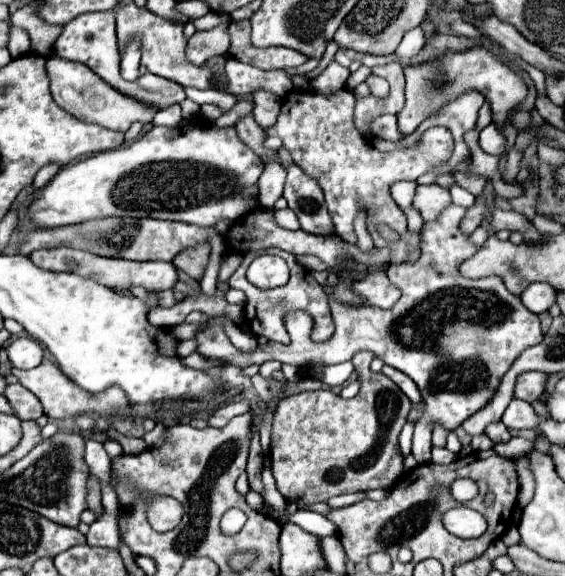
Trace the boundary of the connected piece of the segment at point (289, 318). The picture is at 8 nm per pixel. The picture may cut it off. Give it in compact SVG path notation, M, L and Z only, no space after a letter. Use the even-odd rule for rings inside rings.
M450 204L434 222L424 224L422 256L418 262L388 268L388 276L398 276L398 282L402 282L402 298L392 310L346 306L330 298L336 328L330 340L312 342L312 316L304 310L292 310L284 316L292 342L288 346L268 342L254 352L240 352L228 340L222 320L210 318L196 336L198 352L238 368L264 364L268 360L306 368L312 364L340 364L350 360L358 350L370 350L384 364L408 374L420 388L424 404L414 426L412 454L420 464L430 462L432 428L440 424L446 430L456 430L466 418L476 414L480 406L486 406L520 352L540 344L544 338L538 314L530 312L520 302L520 296L508 292L500 276L472 280L458 272L458 266L478 252L470 236L460 230L464 212L464 208Z

